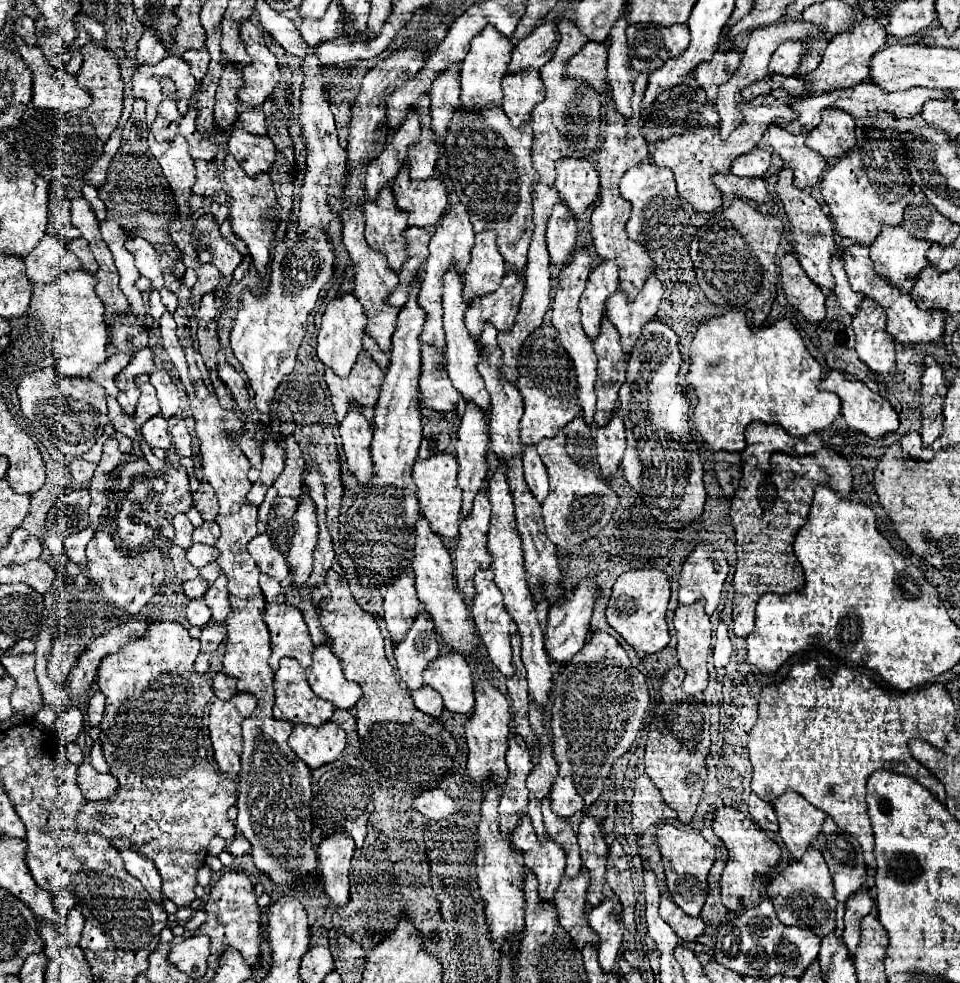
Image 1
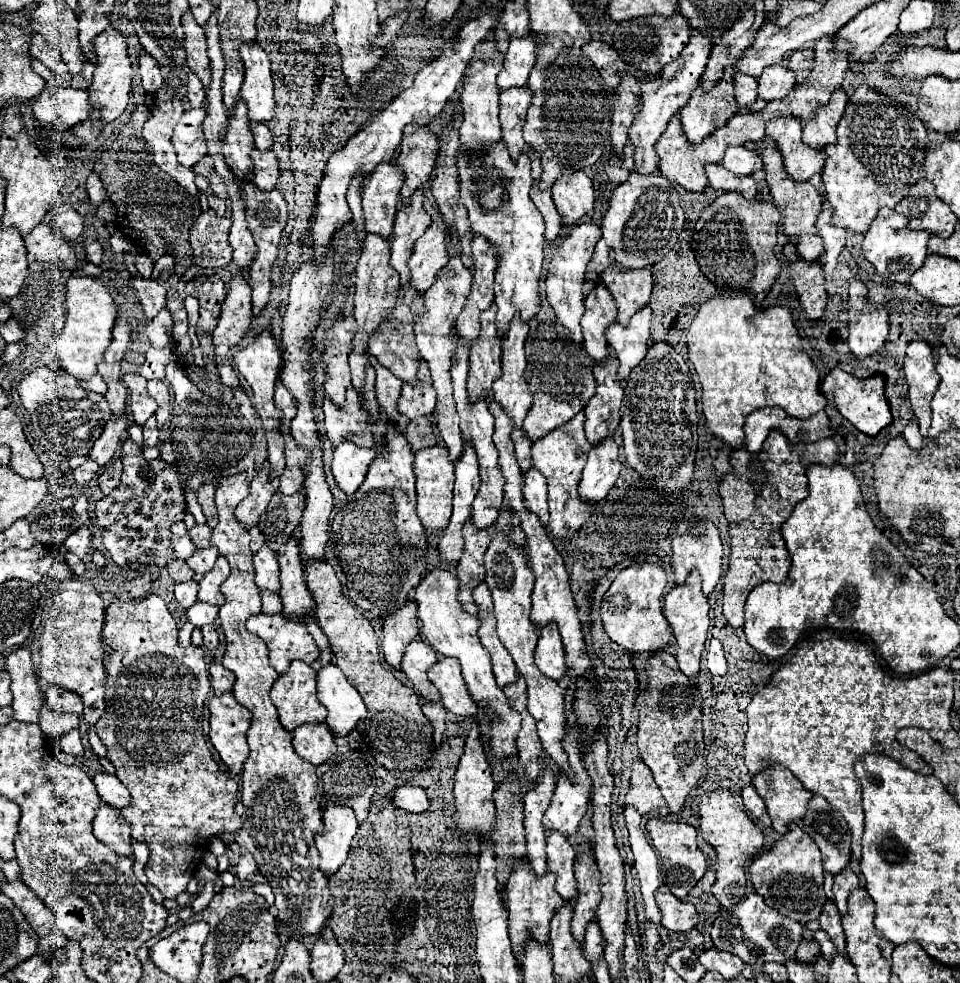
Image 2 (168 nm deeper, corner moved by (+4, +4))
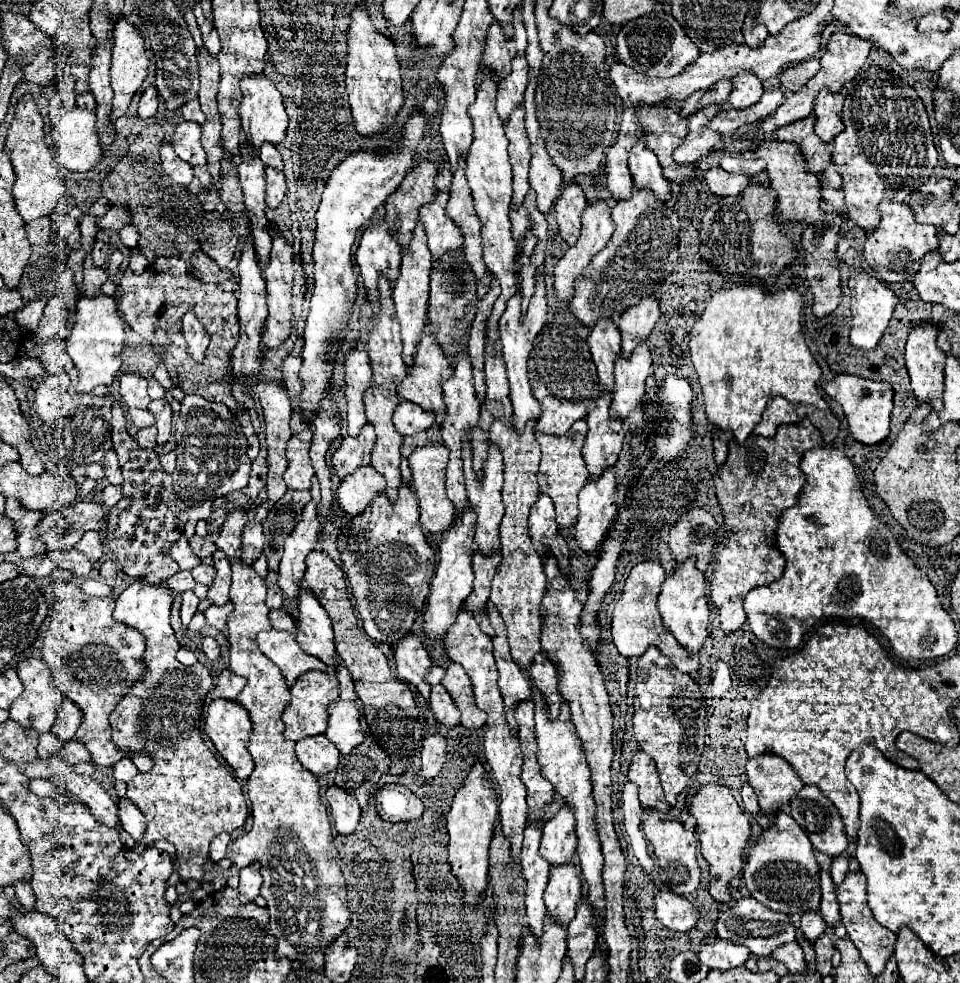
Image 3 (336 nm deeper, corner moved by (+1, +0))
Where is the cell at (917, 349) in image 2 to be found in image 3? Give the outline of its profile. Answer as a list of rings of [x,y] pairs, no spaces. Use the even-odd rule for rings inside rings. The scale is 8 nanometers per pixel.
[[[924,322],[914,326],[906,342],[906,368],[912,380],[914,396],[928,402],[936,412],[942,406],[944,390],[944,352],[936,346],[938,326]]]

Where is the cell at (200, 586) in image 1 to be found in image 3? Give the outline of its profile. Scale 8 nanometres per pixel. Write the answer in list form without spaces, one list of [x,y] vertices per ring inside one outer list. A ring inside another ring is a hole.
[[[184,592],[184,594],[182,594],[180,620],[182,620],[182,624],[184,624],[184,626],[188,626],[188,624],[190,624],[190,620],[192,620],[192,616],[198,612],[198,604],[200,604],[200,600],[196,598],[196,594],[194,594],[194,592]]]

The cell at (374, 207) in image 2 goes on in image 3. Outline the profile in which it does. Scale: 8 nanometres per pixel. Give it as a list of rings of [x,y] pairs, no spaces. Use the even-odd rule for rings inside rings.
[[[386,220],[364,232],[356,250],[356,264],[360,268],[360,278],[366,288],[368,302],[374,308],[374,314],[378,314],[380,310],[378,276],[386,276],[386,280],[394,286],[400,276],[400,256],[402,248],[390,234],[390,226]]]

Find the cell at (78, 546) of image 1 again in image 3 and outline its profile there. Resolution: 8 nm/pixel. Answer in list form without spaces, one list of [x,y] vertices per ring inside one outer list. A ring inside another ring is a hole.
[[[86,532],[80,542],[76,544],[76,548],[86,554],[92,562],[98,562],[104,556],[104,548],[102,548],[102,536],[100,532]]]

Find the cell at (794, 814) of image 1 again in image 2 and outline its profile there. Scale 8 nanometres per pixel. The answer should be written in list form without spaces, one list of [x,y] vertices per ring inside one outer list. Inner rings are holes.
[[[783,766],[767,768],[753,776],[753,788],[765,800],[773,828],[783,836],[789,830],[789,822],[805,818],[809,810],[811,792]]]

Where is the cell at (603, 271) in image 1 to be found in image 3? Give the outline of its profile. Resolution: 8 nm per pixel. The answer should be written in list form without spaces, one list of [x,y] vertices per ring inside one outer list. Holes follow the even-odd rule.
[[[598,320],[588,338],[588,348],[598,368],[600,386],[604,392],[614,390],[614,362],[620,354],[620,332],[612,320]]]

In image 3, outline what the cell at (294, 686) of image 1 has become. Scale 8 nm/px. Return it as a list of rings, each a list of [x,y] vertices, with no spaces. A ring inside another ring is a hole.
[[[306,672],[290,688],[290,694],[292,694],[292,702],[290,702],[290,706],[286,706],[286,710],[282,714],[282,722],[284,722],[282,736],[286,740],[296,742],[306,736],[324,734],[326,722],[328,722],[328,704],[332,704],[332,700],[338,700],[338,694],[340,694],[336,676],[328,674],[328,672]]]

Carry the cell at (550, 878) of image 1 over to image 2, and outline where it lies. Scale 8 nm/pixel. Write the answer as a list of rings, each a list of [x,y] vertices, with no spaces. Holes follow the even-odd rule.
[[[521,860],[521,864],[513,864],[509,882],[507,882],[507,910],[509,910],[509,936],[513,944],[515,954],[523,954],[525,940],[535,938],[537,942],[549,940],[549,922],[553,918],[553,912],[563,904],[561,896],[557,896],[555,890],[555,876],[553,872],[547,872],[545,876],[537,876],[533,868],[529,868],[529,860]]]

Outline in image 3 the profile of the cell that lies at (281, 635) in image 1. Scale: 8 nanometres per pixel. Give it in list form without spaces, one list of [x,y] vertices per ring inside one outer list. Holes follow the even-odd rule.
[[[274,628],[268,632],[260,632],[258,634],[258,646],[280,668],[280,672],[286,678],[288,688],[292,688],[292,684],[298,680],[298,676],[302,672],[328,668],[316,656],[306,654],[296,644],[296,640],[290,632],[282,632],[282,630],[274,630]]]

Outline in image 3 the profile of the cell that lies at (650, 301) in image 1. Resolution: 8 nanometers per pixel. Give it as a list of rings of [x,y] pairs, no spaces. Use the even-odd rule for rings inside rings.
[[[646,342],[638,344],[628,360],[618,358],[614,368],[616,390],[610,404],[612,418],[626,420],[628,414],[642,402],[646,378],[650,372],[652,372],[652,358]]]

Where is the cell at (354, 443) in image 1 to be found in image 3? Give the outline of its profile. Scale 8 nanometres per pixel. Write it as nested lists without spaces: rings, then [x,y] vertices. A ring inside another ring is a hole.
[[[364,466],[340,484],[338,504],[346,514],[360,516],[378,494],[386,494],[386,480],[372,466]]]

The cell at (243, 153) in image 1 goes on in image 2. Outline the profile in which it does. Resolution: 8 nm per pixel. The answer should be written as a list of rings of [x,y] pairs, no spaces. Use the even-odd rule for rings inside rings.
[[[251,150],[251,160],[253,160],[253,182],[261,190],[273,190],[279,178],[279,164],[277,156],[273,150]]]

